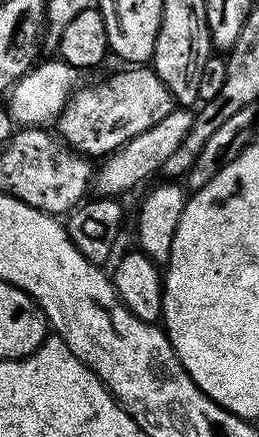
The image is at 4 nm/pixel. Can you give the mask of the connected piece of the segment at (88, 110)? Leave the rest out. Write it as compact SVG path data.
M143 64L123 69L127 70L109 75L104 82L95 82L87 87L84 85L59 114L59 137L80 154L114 154L133 136L141 136L145 128L153 128L157 120L165 120L165 116L169 116L173 108L171 93L165 84L161 84L161 76Z

